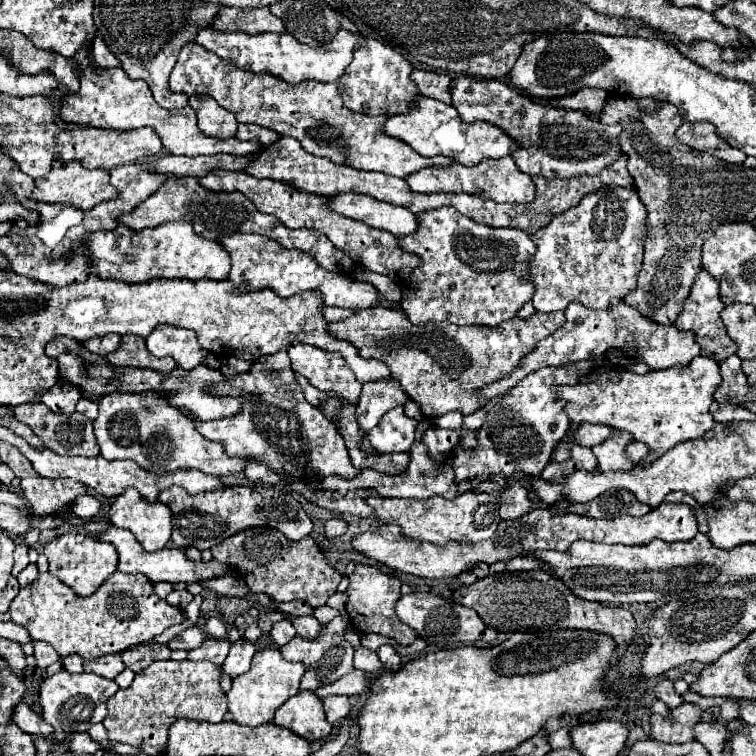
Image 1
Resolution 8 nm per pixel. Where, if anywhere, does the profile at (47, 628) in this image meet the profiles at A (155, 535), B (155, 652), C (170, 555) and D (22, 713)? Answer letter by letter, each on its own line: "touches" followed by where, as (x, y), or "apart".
A: apart
B: touches (135, 646)
C: touches (137, 572)
D: apart

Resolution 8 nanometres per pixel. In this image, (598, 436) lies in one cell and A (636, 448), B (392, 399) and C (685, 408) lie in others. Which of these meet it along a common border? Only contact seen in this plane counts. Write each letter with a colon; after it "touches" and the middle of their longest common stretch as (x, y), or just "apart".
A: apart
B: apart
C: touches (595, 424)

